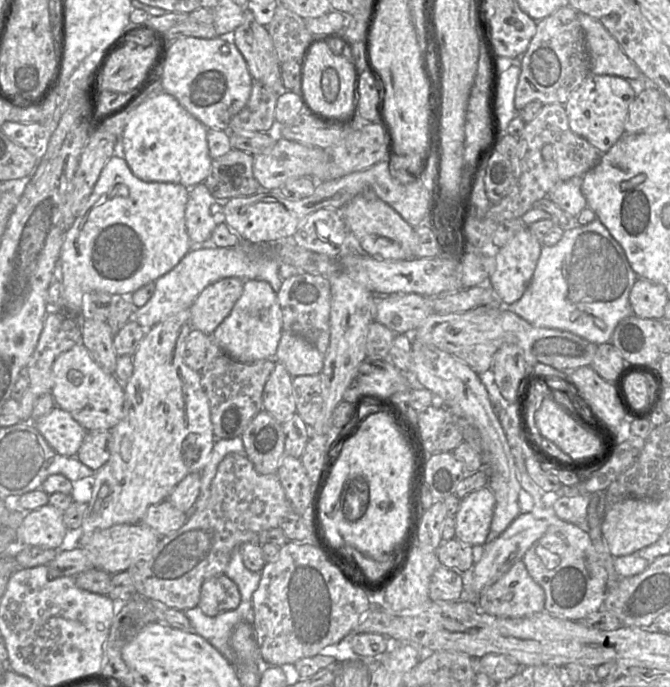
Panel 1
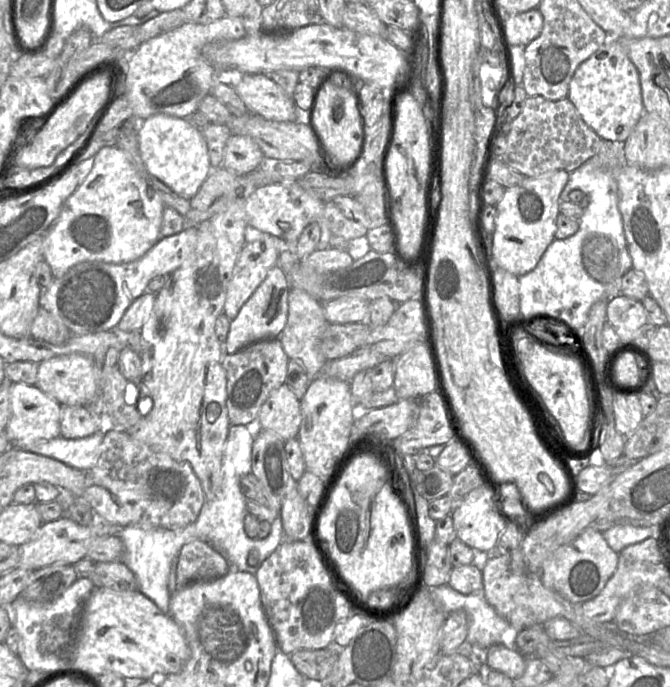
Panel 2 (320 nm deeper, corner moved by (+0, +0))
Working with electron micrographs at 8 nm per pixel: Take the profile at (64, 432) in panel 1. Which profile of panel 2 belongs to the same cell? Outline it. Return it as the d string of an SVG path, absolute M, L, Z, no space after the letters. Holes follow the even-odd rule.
M13 383L10 390L11 416L5 428L8 440L18 448L30 447L40 439L52 439L61 434L62 406L36 385Z

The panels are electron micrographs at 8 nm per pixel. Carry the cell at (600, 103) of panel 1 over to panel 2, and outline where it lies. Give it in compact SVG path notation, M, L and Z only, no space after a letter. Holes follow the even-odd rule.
M609 38L578 66L570 81L567 98L601 139L626 141L642 116L643 100L638 70L617 38Z

